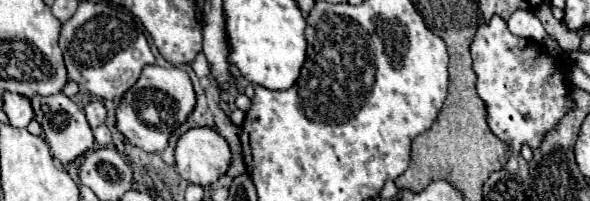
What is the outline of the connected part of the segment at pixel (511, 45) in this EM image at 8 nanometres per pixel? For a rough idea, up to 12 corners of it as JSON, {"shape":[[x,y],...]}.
{"shape":[[500,17],[470,51],[488,125],[532,149],[572,109],[564,59]]}

